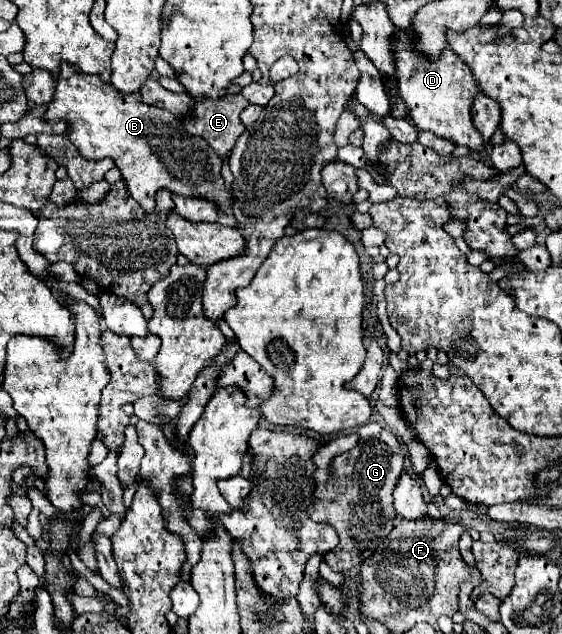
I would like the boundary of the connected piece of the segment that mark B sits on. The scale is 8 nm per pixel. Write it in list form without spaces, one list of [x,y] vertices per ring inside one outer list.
[[[61,63],[45,119],[65,121],[69,125],[69,141],[85,159],[97,161],[111,157],[121,169],[131,197],[141,203],[143,209],[151,211],[155,207],[155,191],[165,187],[177,195],[205,197],[229,213],[231,191],[225,189],[219,175],[223,165],[219,155],[201,137],[189,135],[169,111],[141,103],[141,93],[125,95],[111,83],[101,81],[99,75],[85,75],[71,63]]]

